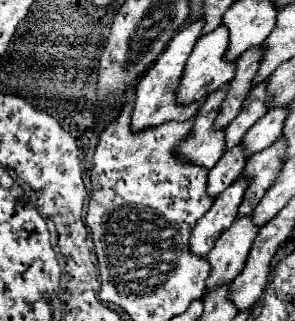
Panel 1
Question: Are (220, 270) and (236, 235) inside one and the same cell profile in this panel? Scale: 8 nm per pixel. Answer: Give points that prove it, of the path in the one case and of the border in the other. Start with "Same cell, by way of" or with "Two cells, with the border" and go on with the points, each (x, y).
Same cell, by way of (221, 268), (231, 251)

